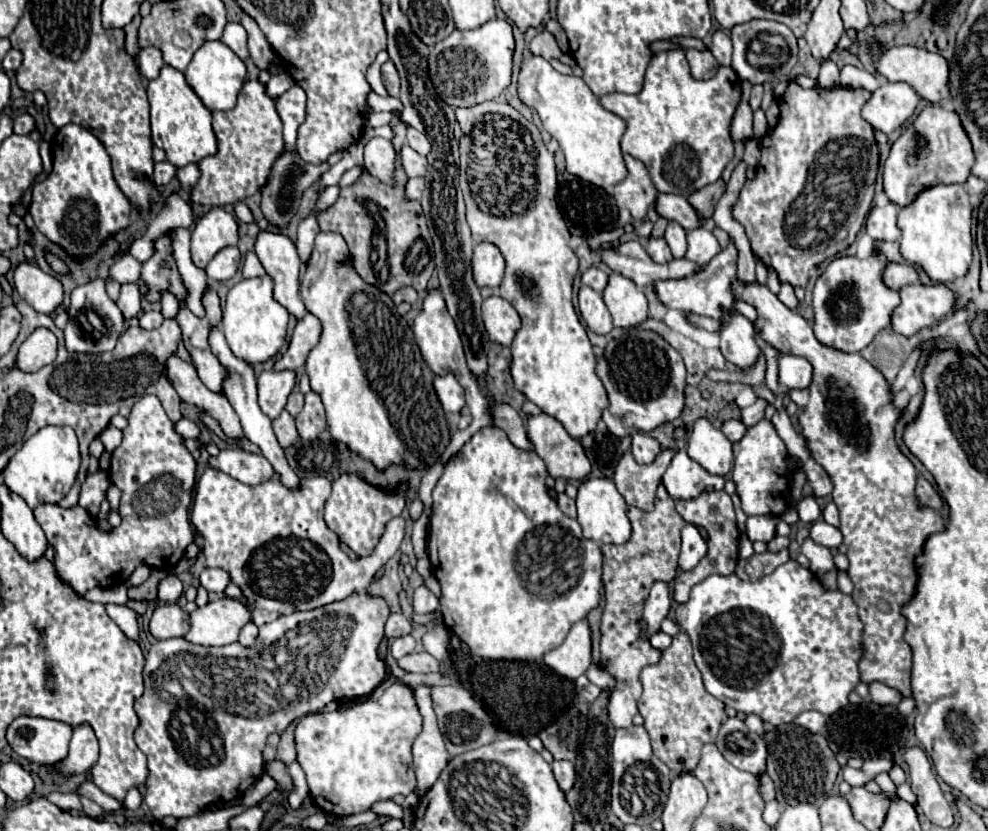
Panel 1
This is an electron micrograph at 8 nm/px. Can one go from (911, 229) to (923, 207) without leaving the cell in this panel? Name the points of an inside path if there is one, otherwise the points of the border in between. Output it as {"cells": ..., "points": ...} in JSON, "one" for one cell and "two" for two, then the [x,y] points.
{"cells":"one","points":[[917,220]]}

